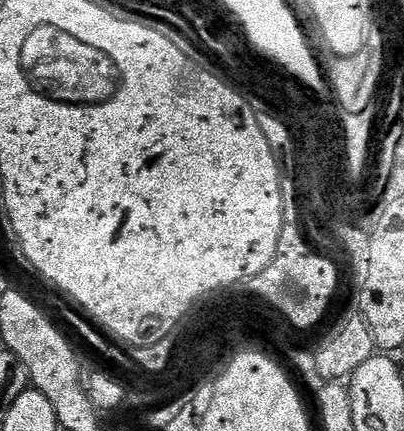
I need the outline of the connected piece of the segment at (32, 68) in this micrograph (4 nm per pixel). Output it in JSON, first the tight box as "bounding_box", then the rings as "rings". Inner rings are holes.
{"bounding_box":[21,24,119,104],"rings":[[[56,24],[39,26],[33,34],[29,34],[25,50],[21,50],[21,62],[31,87],[62,104],[103,104],[119,89],[119,71],[115,69],[115,63],[101,50],[81,42],[81,38],[75,38],[75,33]]]}

